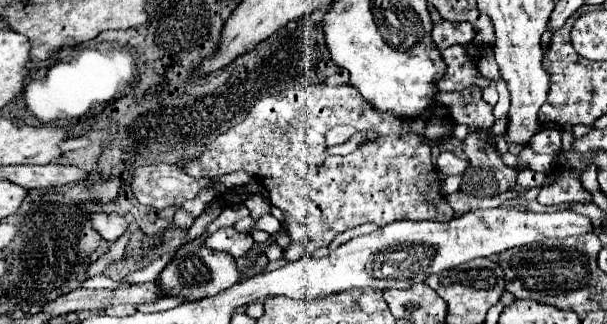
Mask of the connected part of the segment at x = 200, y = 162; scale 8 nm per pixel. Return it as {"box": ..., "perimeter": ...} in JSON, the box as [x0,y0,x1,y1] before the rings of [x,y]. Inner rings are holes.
{"box":[180,83,454,261],"perimeter":[[[298,83],[298,85],[290,87],[290,89],[284,89],[284,91],[278,93],[278,95],[264,97],[264,99],[260,99],[260,101],[252,107],[252,111],[248,113],[248,117],[246,117],[242,123],[230,127],[226,133],[220,133],[196,159],[184,159],[184,161],[180,161],[180,169],[182,169],[184,173],[192,175],[192,177],[220,177],[220,175],[226,175],[226,173],[232,173],[232,171],[238,171],[238,169],[242,169],[242,171],[254,175],[254,177],[268,189],[270,203],[286,213],[286,227],[292,231],[292,243],[290,243],[290,247],[284,251],[284,257],[286,257],[288,261],[296,261],[296,259],[302,259],[302,257],[306,257],[306,255],[312,255],[318,247],[328,247],[330,241],[332,241],[336,235],[340,235],[340,233],[344,233],[344,231],[348,231],[348,229],[352,229],[352,227],[358,227],[358,225],[362,225],[362,223],[374,223],[374,225],[378,225],[378,227],[384,227],[384,225],[388,225],[388,223],[392,223],[392,221],[398,221],[398,219],[432,219],[432,221],[442,221],[442,223],[446,223],[446,221],[450,221],[450,219],[454,217],[452,207],[448,205],[446,197],[444,197],[442,191],[440,191],[440,179],[438,179],[438,173],[434,171],[434,165],[432,165],[432,149],[430,149],[430,145],[424,143],[424,139],[420,139],[420,135],[402,131],[402,129],[400,129],[400,119],[376,115],[376,113],[372,111],[372,107],[368,107],[368,103],[364,103],[364,99],[360,99],[360,93],[358,93],[352,85],[336,85],[336,87],[330,87],[330,85],[308,85],[308,87],[302,87],[302,83]],[[336,125],[350,125],[350,127],[356,127],[358,131],[376,131],[378,137],[376,137],[376,139],[364,139],[364,141],[360,143],[360,149],[356,149],[356,151],[353,151],[350,155],[328,155],[328,151],[326,151],[328,145],[326,145],[324,135],[326,135],[332,127],[336,127]]]}

